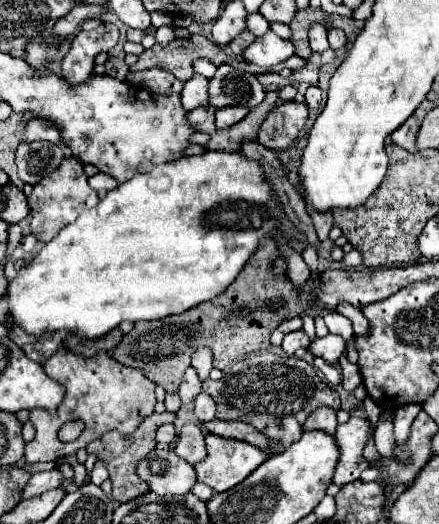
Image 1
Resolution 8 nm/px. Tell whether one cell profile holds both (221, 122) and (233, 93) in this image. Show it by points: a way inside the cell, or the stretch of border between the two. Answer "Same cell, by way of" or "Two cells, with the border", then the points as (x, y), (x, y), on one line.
Two cells, with the border (217, 110), (224, 107), (236, 105), (246, 106), (249, 107), (251, 110)

